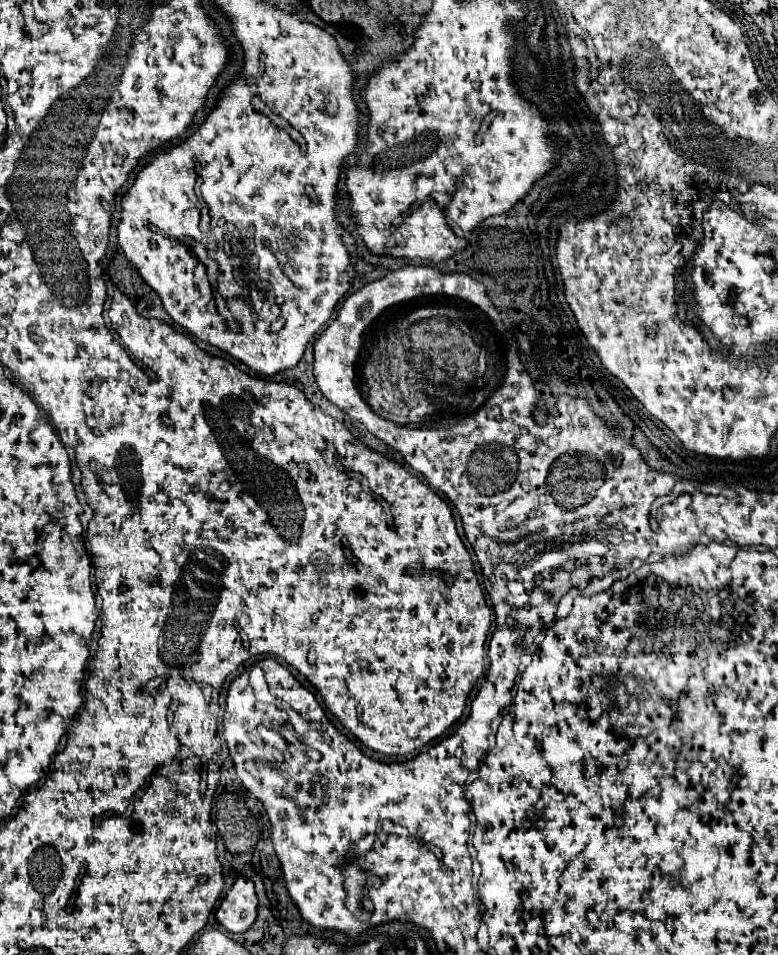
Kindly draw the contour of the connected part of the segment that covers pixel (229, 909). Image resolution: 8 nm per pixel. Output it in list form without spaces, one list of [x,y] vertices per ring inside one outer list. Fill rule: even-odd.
[[[237,878],[215,912],[217,922],[233,934],[247,932],[257,918],[257,894],[249,878]]]

